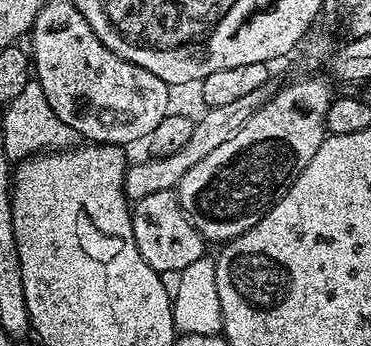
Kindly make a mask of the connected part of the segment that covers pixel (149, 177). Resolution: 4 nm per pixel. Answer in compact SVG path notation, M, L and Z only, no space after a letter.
M272 79L261 83L261 87L233 103L224 103L221 107L207 109L204 117L195 121L193 135L181 146L181 151L177 151L177 155L148 156L147 161L139 161L136 165L135 162L128 164L127 174L123 180L123 190L127 193L128 202L140 201L147 195L156 194L157 191L175 189L185 171L189 171L189 167L201 163L205 155L211 154L216 147L221 147L221 143L233 139L233 135L237 135L237 131L241 131L241 127L245 127L245 123L249 123L249 119L253 119L253 115L257 115L257 111L261 111L261 107L265 107L265 103L269 103L269 99L273 99L273 95L279 93L279 87L280 82Z

